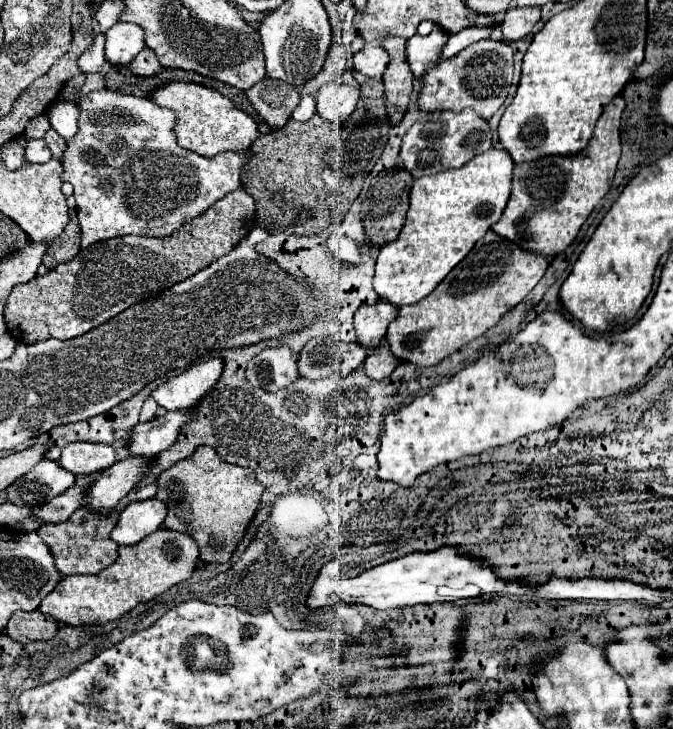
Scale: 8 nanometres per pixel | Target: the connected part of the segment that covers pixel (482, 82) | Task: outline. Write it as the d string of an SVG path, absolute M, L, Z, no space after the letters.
M485 39L485 41L477 41L469 47L465 47L463 51L459 51L455 57L447 59L447 61L439 61L437 65L433 65L429 69L429 73L425 73L423 77L423 93L419 97L419 107L421 111L463 111L467 107L475 109L481 117L491 119L493 113L503 105L503 101L507 99L507 91L511 87L511 79L513 79L513 49L507 41L493 41L493 39Z

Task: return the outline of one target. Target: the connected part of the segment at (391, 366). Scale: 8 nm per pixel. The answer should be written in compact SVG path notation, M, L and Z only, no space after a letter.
M383 343L367 355L367 359L363 363L363 369L365 369L367 377L379 381L379 379L387 379L395 371L397 365L399 365L399 359L391 353L389 345Z

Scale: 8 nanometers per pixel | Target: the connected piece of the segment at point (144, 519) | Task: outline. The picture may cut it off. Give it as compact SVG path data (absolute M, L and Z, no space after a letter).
M159 499L131 502L120 513L110 537L118 545L135 545L157 531L167 515L167 505Z

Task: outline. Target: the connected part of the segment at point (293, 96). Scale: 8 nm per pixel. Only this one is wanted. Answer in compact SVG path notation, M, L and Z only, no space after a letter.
M269 77L247 89L245 97L271 129L281 129L301 99L297 89Z

